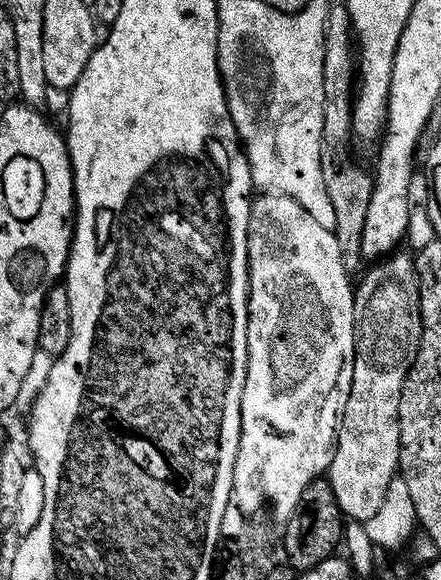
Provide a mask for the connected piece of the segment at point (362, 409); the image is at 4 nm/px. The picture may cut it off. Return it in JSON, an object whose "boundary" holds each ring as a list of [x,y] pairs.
{"boundary":[[[394,251],[392,254],[378,259],[361,276],[361,281],[356,281],[353,294],[353,305],[355,306],[355,330],[357,331],[357,345],[353,355],[353,373],[351,374],[351,394],[347,394],[347,406],[341,415],[341,423],[337,426],[337,449],[333,451],[333,461],[327,473],[327,479],[331,490],[335,490],[335,502],[340,506],[342,513],[349,520],[365,520],[374,517],[378,513],[379,506],[386,497],[391,480],[399,472],[401,462],[401,443],[399,442],[399,394],[403,390],[405,375],[411,370],[415,362],[415,354],[419,350],[421,341],[421,311],[419,310],[419,282],[417,281],[417,271],[413,265],[413,256],[410,253]]]}

